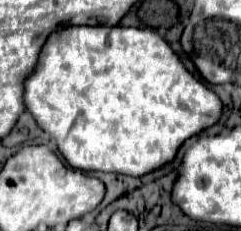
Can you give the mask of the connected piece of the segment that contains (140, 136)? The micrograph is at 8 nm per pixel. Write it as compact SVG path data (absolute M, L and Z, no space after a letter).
M71 27L59 33L53 33L49 37L49 41L45 43L39 63L33 71L33 75L27 79L25 83L25 105L27 111L33 113L33 117L37 119L39 127L51 135L51 139L57 143L59 153L67 159L67 163L75 169L81 171L105 171L105 173L121 173L121 175L131 175L131 177L143 177L147 173L153 173L155 169L161 169L163 165L171 163L177 157L179 147L199 135L201 131L213 127L221 113L223 113L223 103L217 97L215 91L211 91L203 81L199 81L179 59L179 55L165 43L165 39L159 33L150 28L139 27Z

